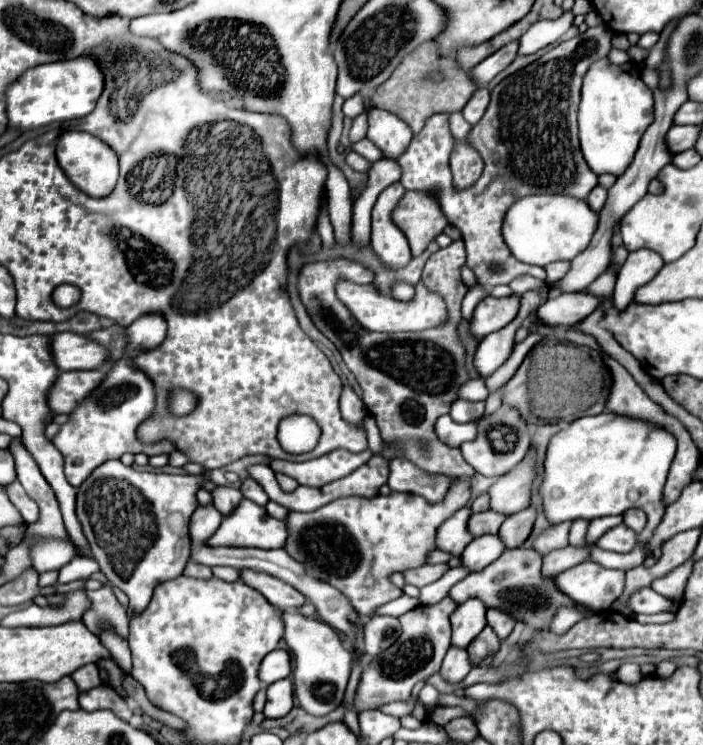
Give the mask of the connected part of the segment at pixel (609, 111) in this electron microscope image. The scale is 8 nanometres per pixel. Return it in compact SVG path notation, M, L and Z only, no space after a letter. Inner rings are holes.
M609 58L593 62L583 80L581 104L579 104L579 142L585 162L595 174L623 174L631 164L639 140L647 126L653 122L653 96L643 84L639 66L625 62L621 66L611 64Z

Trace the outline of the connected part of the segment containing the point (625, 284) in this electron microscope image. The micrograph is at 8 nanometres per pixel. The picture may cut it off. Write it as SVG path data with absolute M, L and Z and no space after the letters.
M635 250L627 256L625 264L621 266L617 274L617 284L615 284L615 296L613 304L619 312L623 312L629 302L633 300L633 292L647 284L661 268L663 268L663 258L655 254L653 250Z

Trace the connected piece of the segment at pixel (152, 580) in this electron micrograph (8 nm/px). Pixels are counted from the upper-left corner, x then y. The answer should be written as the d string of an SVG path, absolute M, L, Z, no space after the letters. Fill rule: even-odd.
M107 460L103 462L103 466L97 466L89 474L89 478L77 488L77 518L83 526L83 534L109 584L121 588L129 596L129 606L127 606L129 618L141 614L149 606L153 588L159 582L173 580L183 574L183 568L191 552L187 524L191 514L199 506L195 494L207 480L209 476L205 472L195 476L137 472L131 466L125 466L121 460Z

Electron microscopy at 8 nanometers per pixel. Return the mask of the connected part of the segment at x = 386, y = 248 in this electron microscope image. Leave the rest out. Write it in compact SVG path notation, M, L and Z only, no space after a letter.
M401 184L387 186L371 212L373 226L371 226L371 248L377 258L389 270L401 270L411 262L411 250L407 244L405 234L391 222L391 210L401 200L405 188Z

